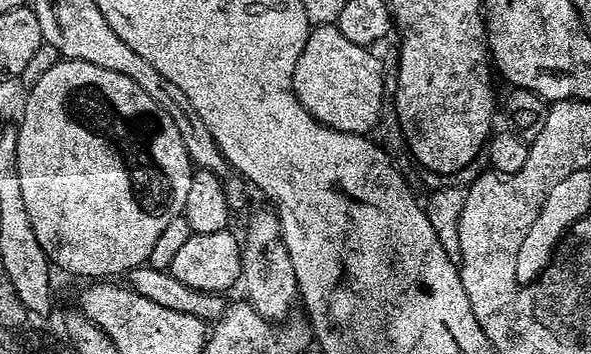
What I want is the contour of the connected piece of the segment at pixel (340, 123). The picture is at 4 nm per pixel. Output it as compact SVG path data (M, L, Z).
M335 24L309 29L292 77L292 91L302 108L338 132L371 135L378 124L378 112L386 106L384 66L372 53L369 47L346 40Z

